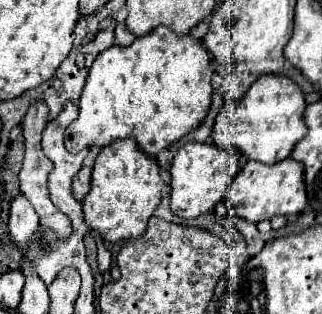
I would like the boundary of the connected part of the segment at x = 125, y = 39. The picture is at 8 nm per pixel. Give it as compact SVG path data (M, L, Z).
M119 23L115 27L115 39L113 39L113 45L129 45L135 37L127 31L127 27L123 23Z

